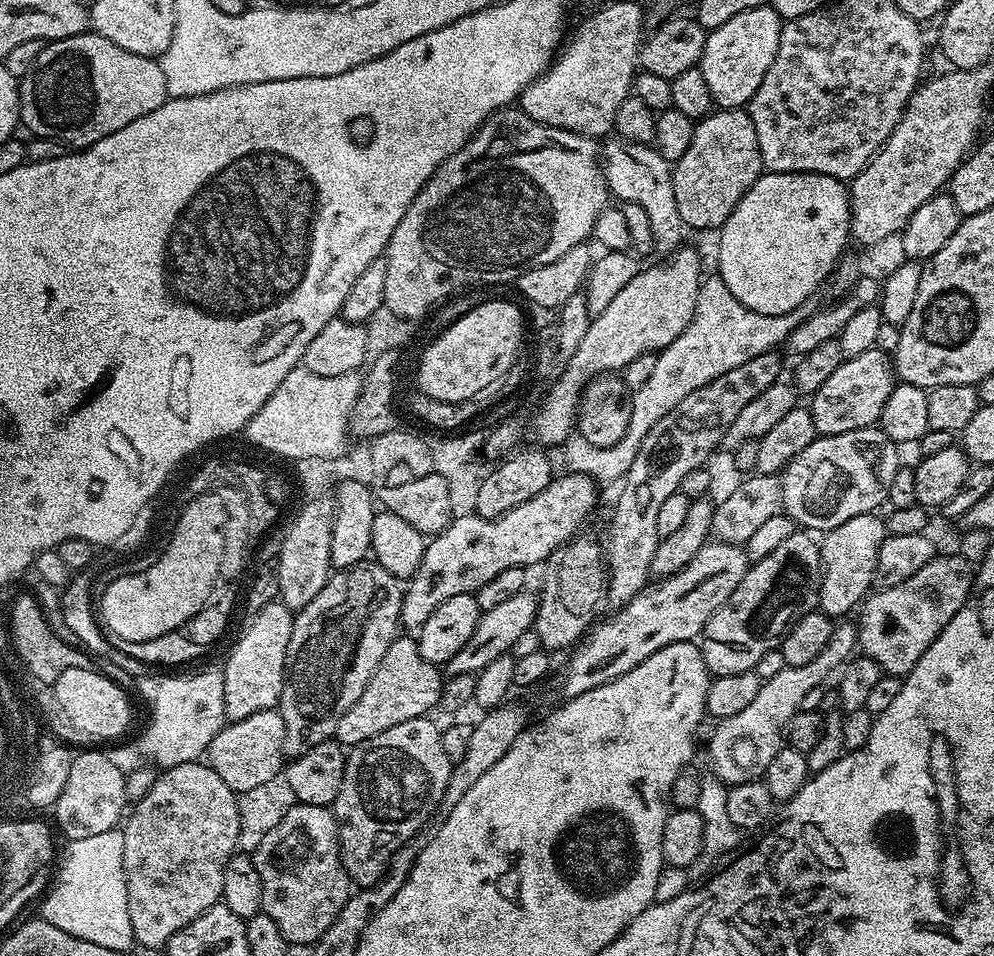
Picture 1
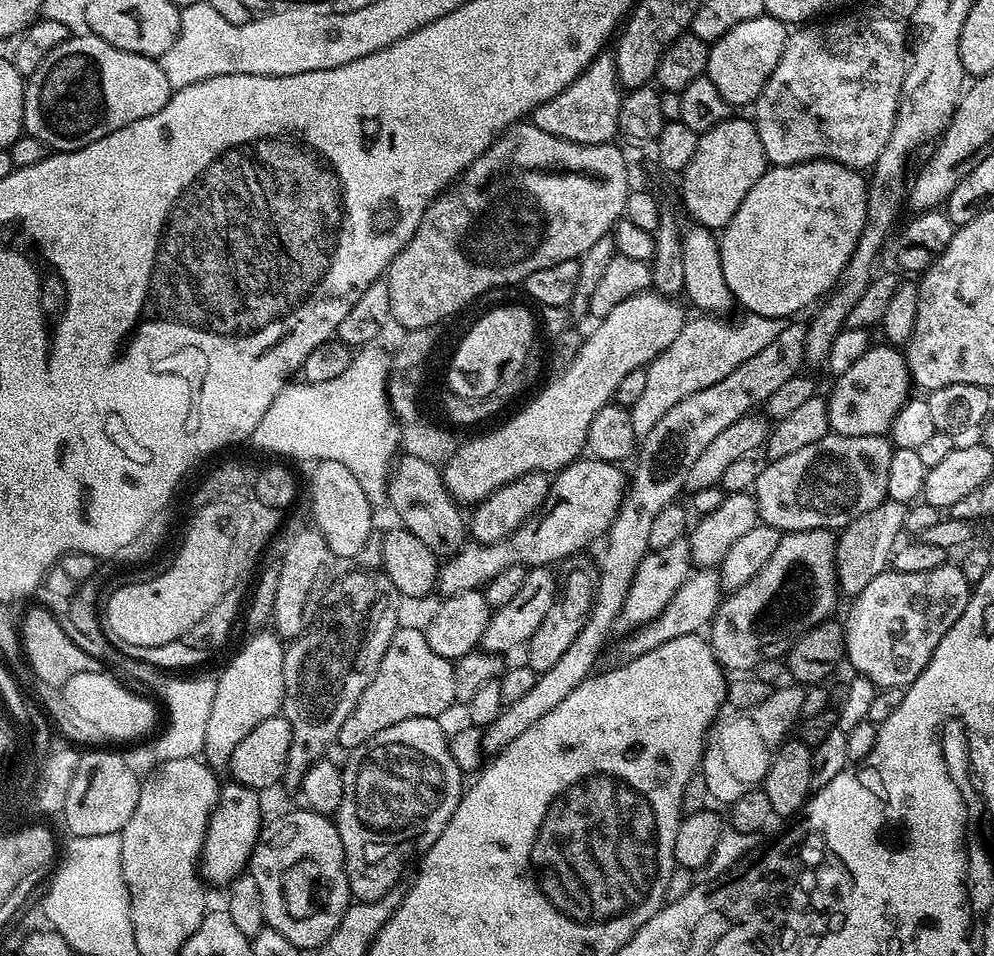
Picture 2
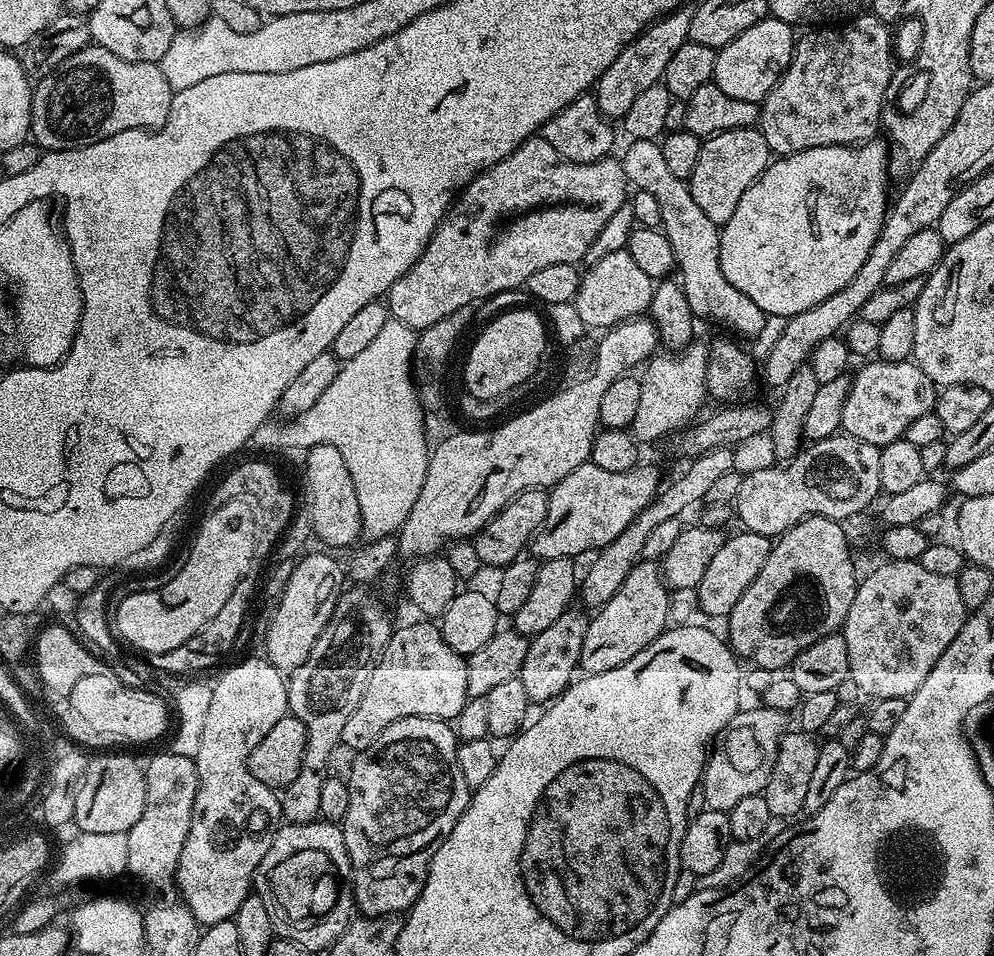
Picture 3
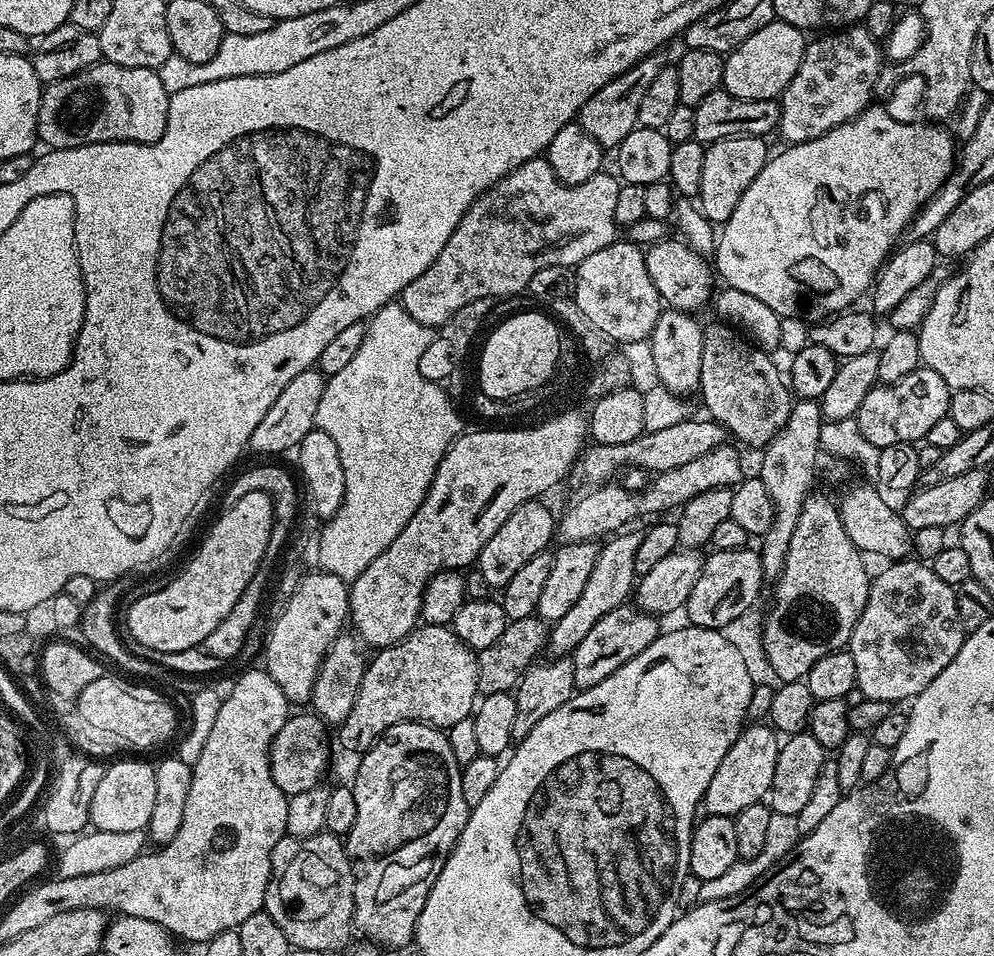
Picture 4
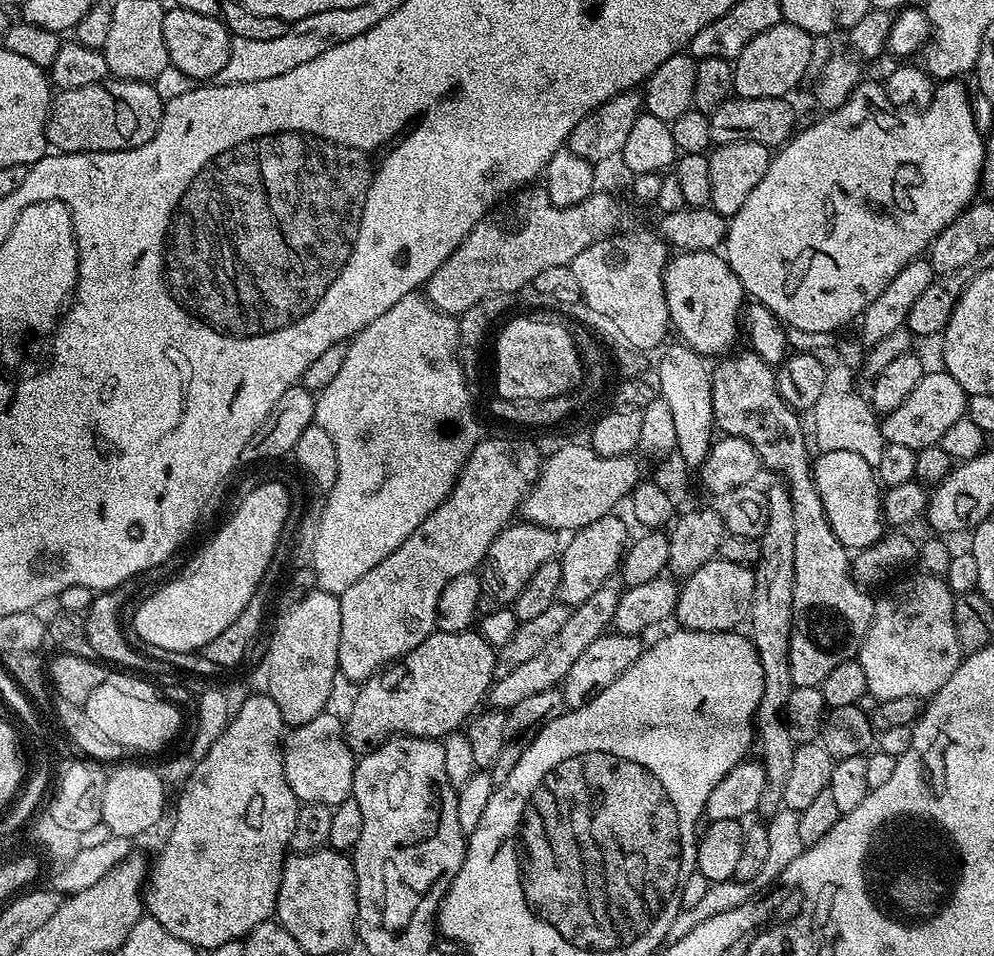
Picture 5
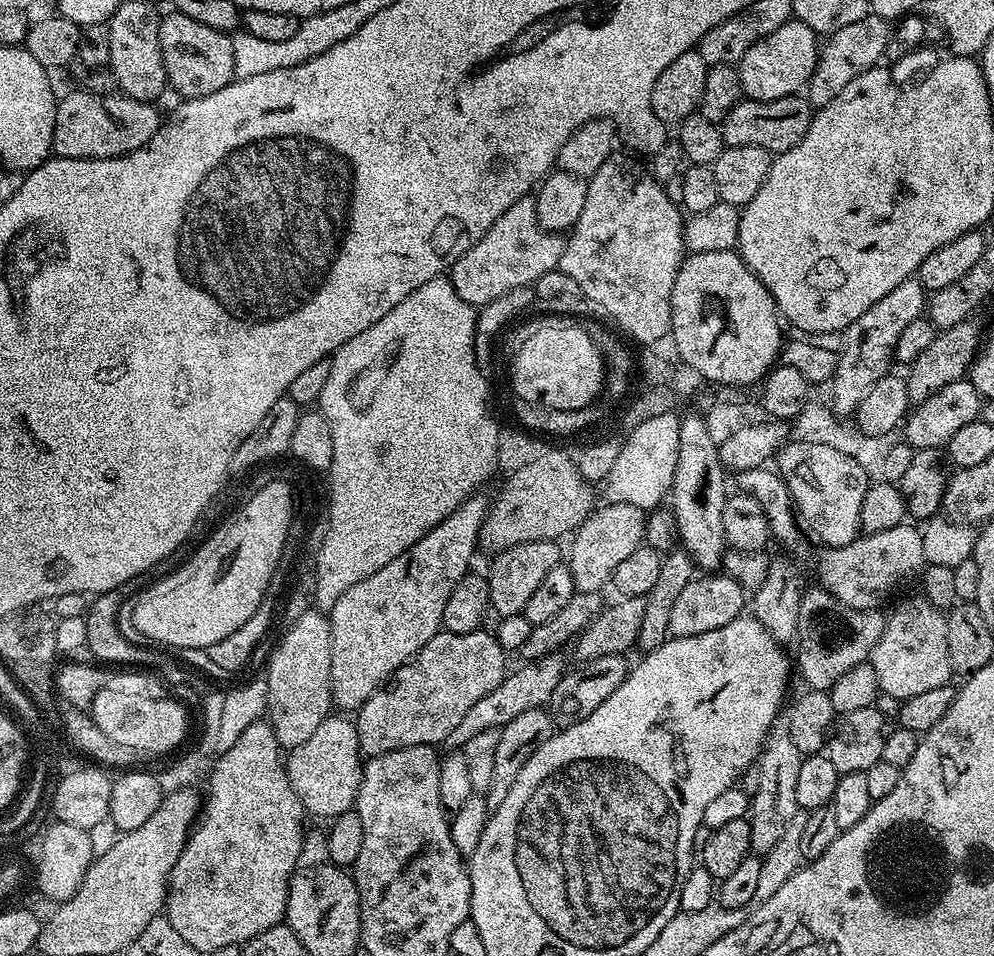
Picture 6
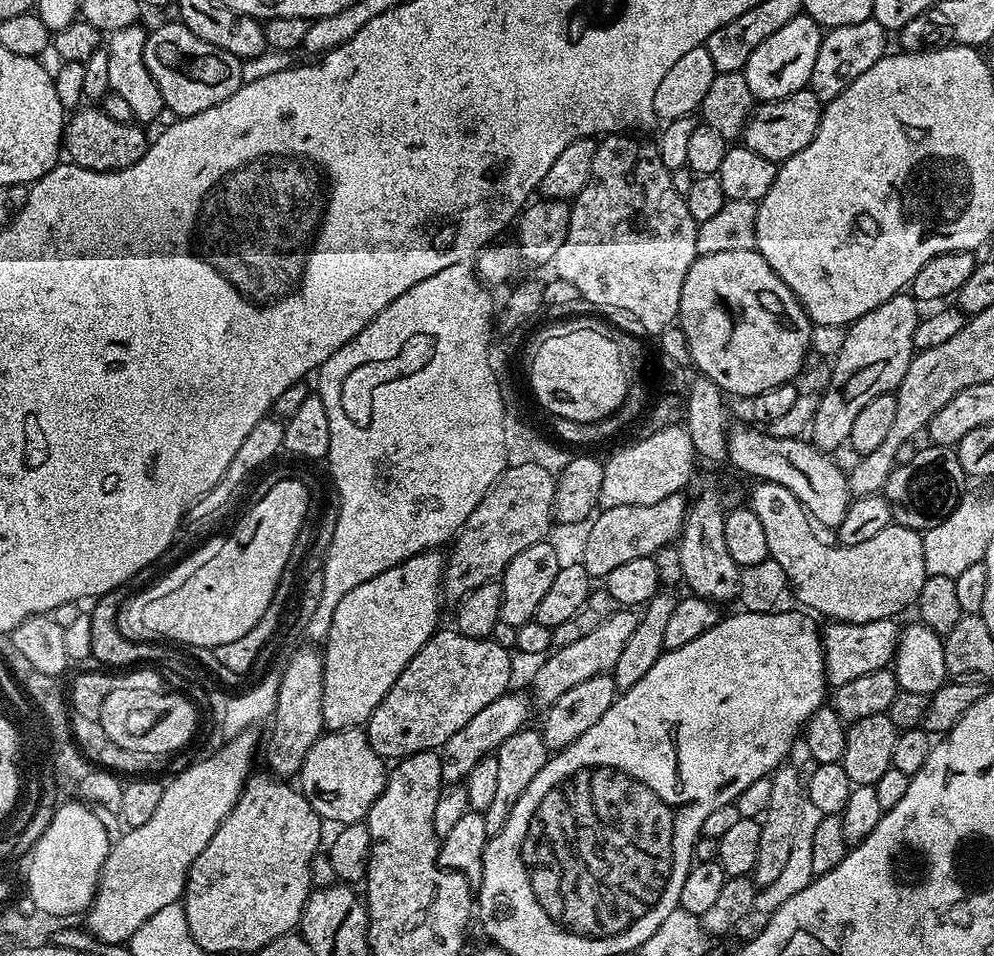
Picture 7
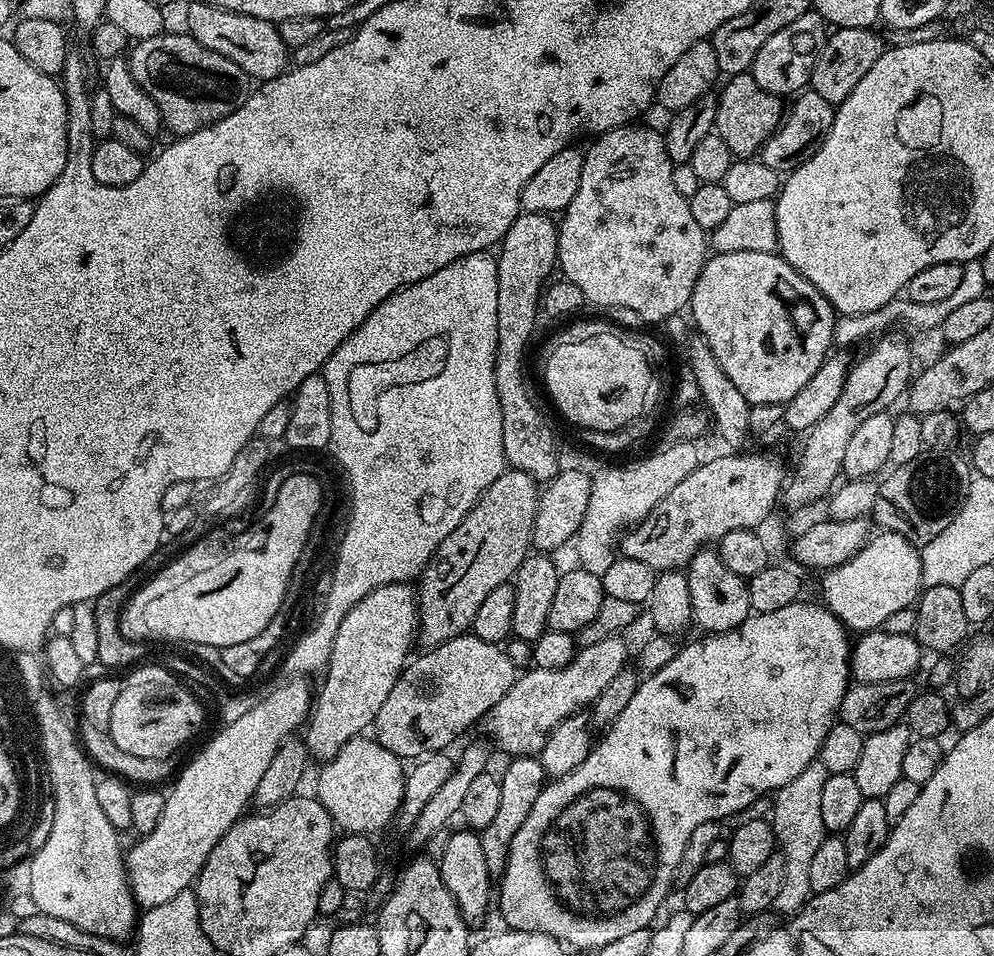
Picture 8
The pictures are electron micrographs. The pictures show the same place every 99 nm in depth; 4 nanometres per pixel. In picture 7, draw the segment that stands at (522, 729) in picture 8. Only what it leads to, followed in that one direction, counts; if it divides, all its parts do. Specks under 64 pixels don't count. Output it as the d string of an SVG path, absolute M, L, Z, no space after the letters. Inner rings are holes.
M619 610L610 614L590 634L583 635L578 642L557 647L551 654L545 655L539 661L539 664L541 663L540 669L537 670L536 677L532 680L531 699L535 703L537 700L541 706L547 706L553 704L558 698L562 698L562 694L566 694L566 690L578 686L578 682L586 682L586 678L611 673L612 667L618 662L618 657L622 654L627 640L630 639L630 634L634 634L637 619L635 611Z

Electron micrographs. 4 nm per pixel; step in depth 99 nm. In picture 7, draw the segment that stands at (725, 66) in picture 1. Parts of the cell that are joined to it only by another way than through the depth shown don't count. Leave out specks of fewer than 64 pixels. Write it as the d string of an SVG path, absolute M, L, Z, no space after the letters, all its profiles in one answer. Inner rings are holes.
M803 14L795 16L782 30L770 34L766 42L762 42L750 54L744 63L743 73L746 86L750 86L753 97L757 101L781 100L798 90L809 87L814 74L814 62L818 58L818 46L824 40L824 32L814 18Z

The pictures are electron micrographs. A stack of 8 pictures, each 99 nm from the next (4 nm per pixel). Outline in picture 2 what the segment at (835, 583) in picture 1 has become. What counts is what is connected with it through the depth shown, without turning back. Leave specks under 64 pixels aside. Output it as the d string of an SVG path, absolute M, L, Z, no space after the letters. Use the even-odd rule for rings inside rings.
M885 499L884 503L874 506L874 510L858 514L858 518L839 529L836 536L836 587L843 595L845 592L848 598L854 598L859 592L866 590L872 579L878 578L881 569L876 565L876 552L884 558L891 557L897 543L896 535L904 532L907 513L905 505Z

